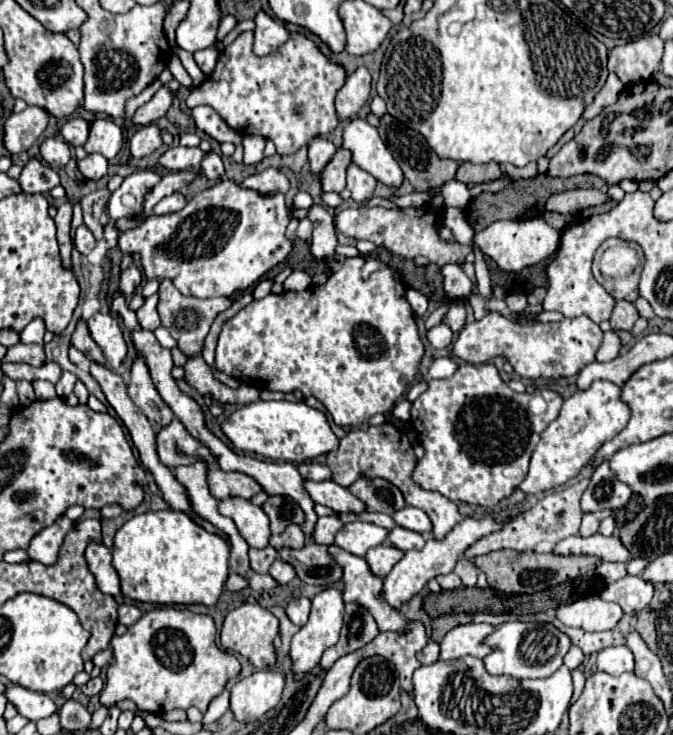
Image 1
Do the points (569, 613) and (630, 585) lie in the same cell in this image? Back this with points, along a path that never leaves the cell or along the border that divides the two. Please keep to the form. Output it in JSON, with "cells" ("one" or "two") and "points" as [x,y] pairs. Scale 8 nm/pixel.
{"cells":"two","points":[[600,595],[600,597],[603,600],[605,600],[605,602],[614,602],[615,604],[619,604],[624,615]]}

